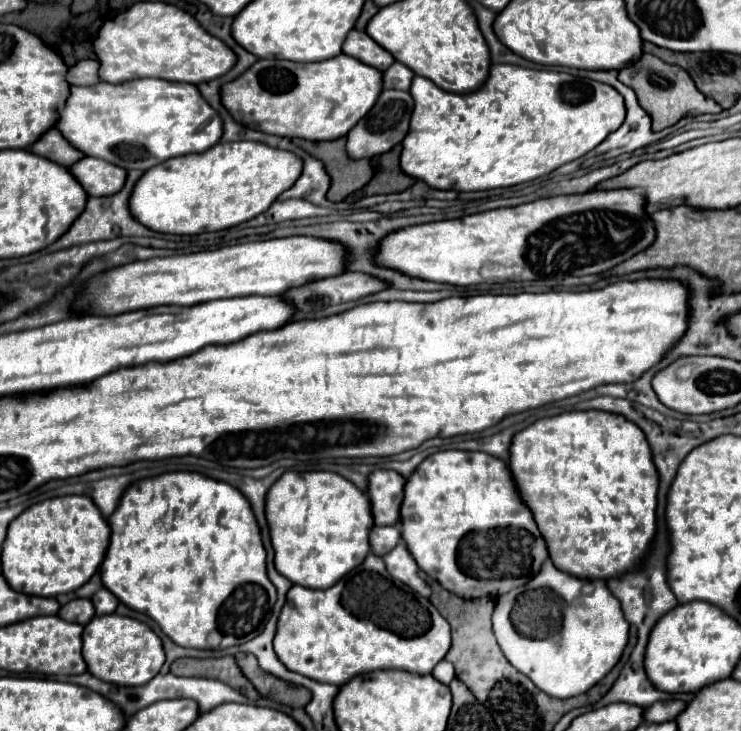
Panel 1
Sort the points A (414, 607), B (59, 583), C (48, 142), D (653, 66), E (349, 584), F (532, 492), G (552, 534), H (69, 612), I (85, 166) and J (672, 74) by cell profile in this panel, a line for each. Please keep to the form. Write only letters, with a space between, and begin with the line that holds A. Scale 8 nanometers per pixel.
A E
B
C
D J
F G
H
I

